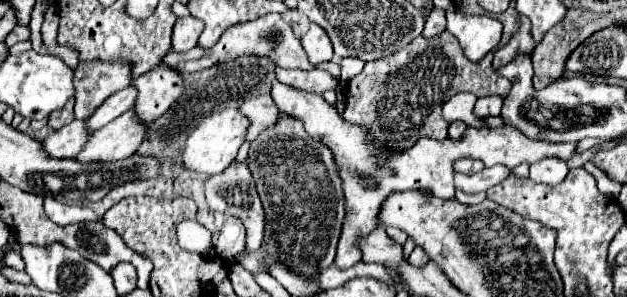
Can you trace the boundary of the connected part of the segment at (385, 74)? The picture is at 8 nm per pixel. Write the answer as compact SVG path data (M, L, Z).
M448 31L432 39L416 37L398 53L366 63L364 71L346 85L348 99L342 119L362 125L362 129L370 129L370 145L378 145L378 149L384 147L384 153L390 153L390 149L410 149L418 137L444 141L448 139L450 121L442 117L442 105L452 95L470 91L476 97L506 97L511 89L508 79L498 77L492 71L490 53L484 59L484 69L472 69L478 63L470 63L464 57L456 37Z

